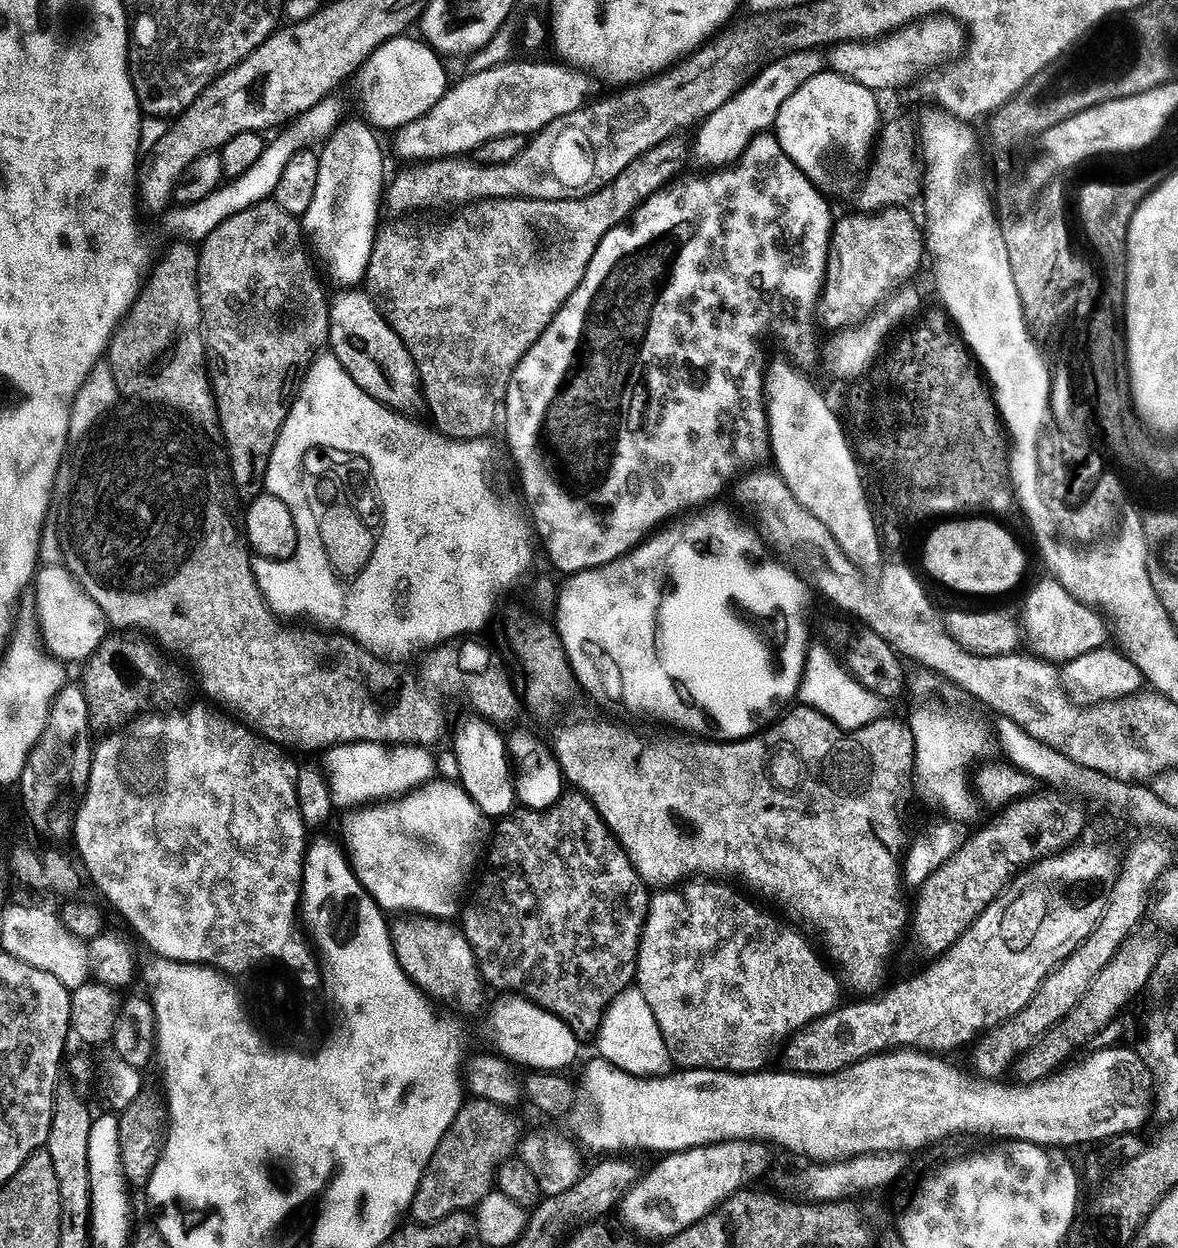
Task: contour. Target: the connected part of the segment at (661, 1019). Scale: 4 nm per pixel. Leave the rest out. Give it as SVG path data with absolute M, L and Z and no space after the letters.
M688 882L675 890L657 891L651 897L648 921L644 923L644 936L640 939L640 955L636 958L635 983L640 989L645 1005L648 1005L653 1012L658 1030L661 1031L673 1061L681 1069L712 1068L714 1071L761 1073L769 1067L768 1059L771 1058L776 1043L783 1036L795 1037L797 1032L807 1028L815 1020L829 1016L831 1012L841 1007L840 988L842 989L842 986L837 975L834 972L833 974L828 972L829 965L823 959L820 961L816 957L815 952L807 944L809 941L795 927L789 926L783 919L775 920L770 913L763 912L759 908L761 907L759 903L751 904L743 896L745 895L743 891L735 892L727 886L732 887L724 882Z

